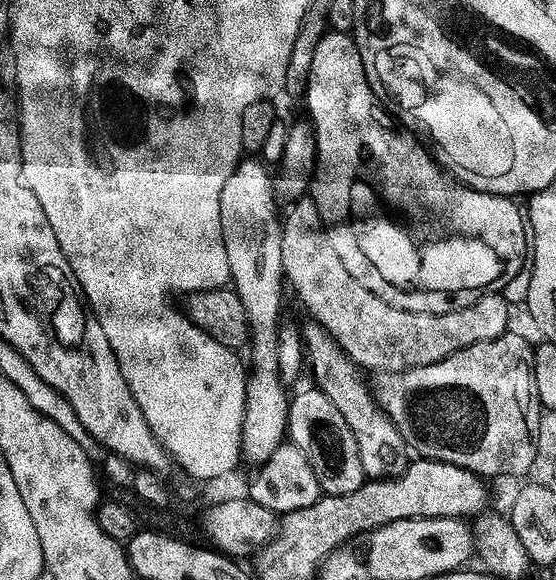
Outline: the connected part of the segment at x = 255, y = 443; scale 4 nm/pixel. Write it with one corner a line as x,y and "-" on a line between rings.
243,158
235,165
234,170
229,174
229,178
225,182
225,190
221,190
221,238
225,242
225,254
229,254
229,274
231,275
230,283
233,285
233,291
241,298
241,306
245,306
245,314
247,315
247,327
249,329
249,349
251,348
251,364
249,360
249,371
247,372
247,389
245,390
245,418
243,419
243,429
241,430
241,442
243,443
241,449
241,456
244,461
247,460
251,466
258,466
263,464
268,458
269,454
273,454
273,450
277,450
277,446
284,443
285,437
288,435
287,431
287,406
289,403
289,394
285,389
285,385
279,378
279,367
277,366
277,346
279,345
279,321
281,313
279,307
283,304
283,288
285,292
285,277
283,272
281,260
281,240
282,240
282,223
281,211
275,205
277,201
277,193
273,183
272,173
269,171
268,165
259,158

